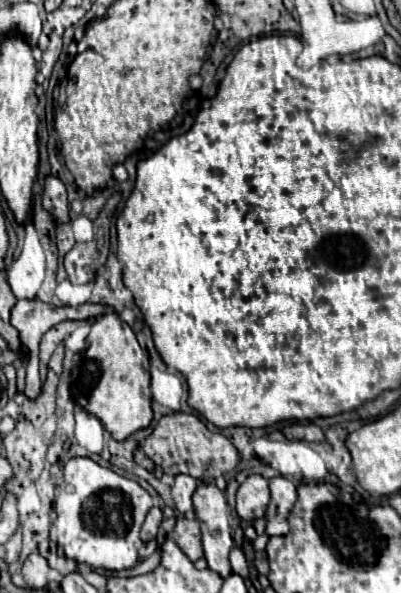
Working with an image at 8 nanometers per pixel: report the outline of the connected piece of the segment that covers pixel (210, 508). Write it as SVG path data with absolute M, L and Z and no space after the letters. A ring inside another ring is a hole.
M215 485L197 487L197 491L193 493L193 505L195 515L201 523L207 567L221 577L229 577L229 551L233 547L229 518L234 511L230 508L225 493Z

